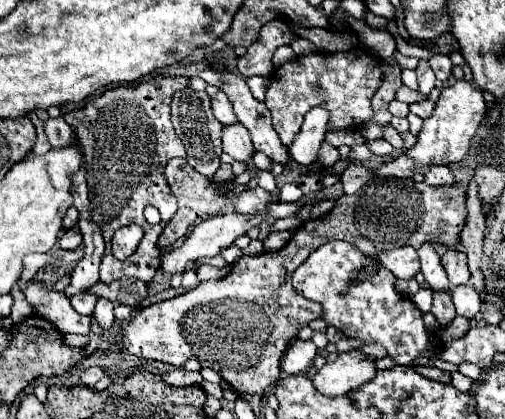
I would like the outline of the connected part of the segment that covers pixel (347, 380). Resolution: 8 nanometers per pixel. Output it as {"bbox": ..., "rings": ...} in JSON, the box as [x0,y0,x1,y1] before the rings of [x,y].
{"bbox":[312,349,376,397],"rings":[[[356,349],[340,353],[336,361],[326,363],[322,369],[318,369],[316,375],[312,377],[312,383],[322,395],[338,397],[370,381],[374,375],[376,375],[374,359],[362,355]]]}

